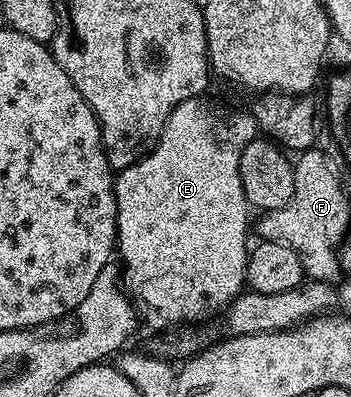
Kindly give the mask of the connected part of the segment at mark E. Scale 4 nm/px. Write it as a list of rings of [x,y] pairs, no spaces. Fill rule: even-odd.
[[[207,96],[190,98],[177,108],[169,116],[169,120],[163,125],[163,131],[159,133],[159,140],[146,151],[134,164],[125,167],[114,175],[115,180],[115,244],[117,258],[121,263],[121,281],[127,297],[131,299],[138,317],[143,318],[155,329],[155,332],[163,332],[168,328],[179,328],[184,324],[203,324],[206,318],[211,318],[215,313],[226,311],[227,307],[244,293],[247,280],[247,256],[249,253],[249,241],[247,242],[247,202],[245,188],[242,187],[241,156],[243,150],[251,141],[257,138],[260,128],[255,123],[255,117],[250,112],[243,114],[239,110],[226,110],[215,102],[210,102]]]

